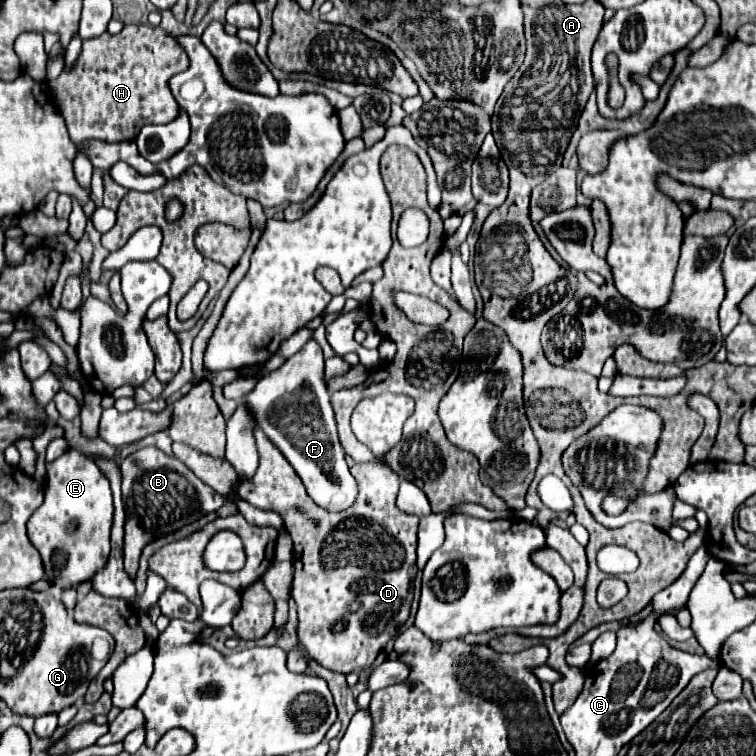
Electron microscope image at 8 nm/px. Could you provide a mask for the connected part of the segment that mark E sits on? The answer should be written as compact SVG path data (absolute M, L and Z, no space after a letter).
M69 450L47 464L45 502L35 510L27 524L29 540L43 556L45 580L51 580L57 590L65 590L93 578L107 562L111 524L111 488L91 458L77 450Z

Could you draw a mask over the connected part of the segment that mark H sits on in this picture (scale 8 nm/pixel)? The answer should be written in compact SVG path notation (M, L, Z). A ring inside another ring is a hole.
M127 24L119 34L101 34L97 38L89 38L81 46L81 54L77 62L63 70L55 82L51 82L55 104L59 106L69 136L73 142L83 142L89 138L97 138L103 142L123 142L131 140L131 132L139 132L145 124L165 124L171 122L179 114L179 104L167 88L167 82L173 74L179 74L189 68L189 58L185 48L177 44L177 38L165 34L161 28L143 26L143 24Z

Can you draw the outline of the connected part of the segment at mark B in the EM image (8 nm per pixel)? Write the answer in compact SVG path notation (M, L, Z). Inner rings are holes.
M145 446L133 454L129 454L121 462L123 474L123 500L125 500L125 572L131 580L135 580L139 568L139 556L143 548L167 536L185 524L199 520L209 512L217 512L225 498L217 494L213 488L203 484L181 460L175 456L167 456L157 446Z

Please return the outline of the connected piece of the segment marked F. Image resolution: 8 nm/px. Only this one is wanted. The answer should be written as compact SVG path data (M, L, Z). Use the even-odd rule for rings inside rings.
M315 338L307 340L307 344L285 360L279 370L265 374L243 400L251 408L259 428L303 480L315 504L329 512L341 512L355 504L357 482L349 472L345 452L337 438L335 416L323 382L323 350Z

